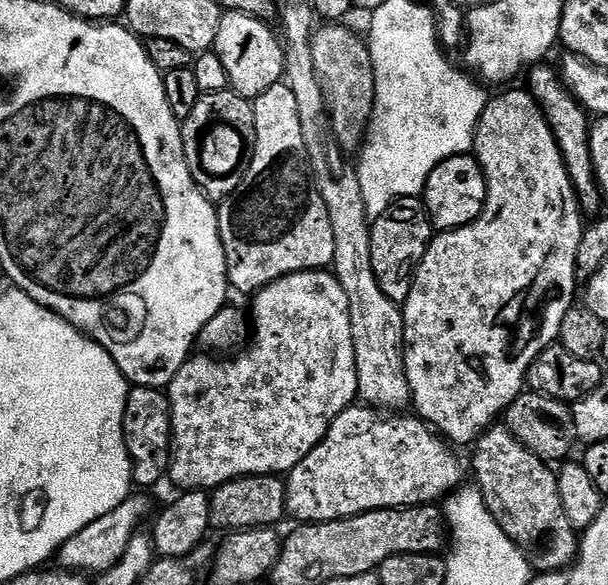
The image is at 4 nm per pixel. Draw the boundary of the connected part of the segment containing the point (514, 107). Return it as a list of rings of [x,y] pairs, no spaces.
[[[521,89],[521,91],[508,91],[505,95],[500,95],[489,102],[488,107],[484,111],[484,115],[481,117],[479,132],[479,147],[478,155],[481,160],[486,161],[488,159],[486,174],[488,177],[488,204],[484,206],[484,212],[474,220],[470,225],[465,227],[459,227],[456,231],[445,231],[443,233],[437,234],[433,238],[432,243],[428,247],[428,252],[426,257],[422,260],[419,267],[416,268],[416,273],[412,281],[412,292],[410,297],[402,305],[402,310],[404,312],[404,368],[406,369],[406,377],[410,381],[410,389],[412,390],[412,401],[411,406],[414,408],[415,414],[419,418],[423,419],[425,423],[431,425],[449,444],[457,445],[456,443],[468,443],[468,445],[475,444],[476,440],[484,434],[485,431],[489,430],[497,422],[496,419],[505,414],[508,408],[511,407],[513,401],[517,399],[526,391],[526,380],[529,378],[534,361],[537,359],[542,352],[546,350],[547,347],[553,346],[560,338],[560,330],[562,329],[562,321],[566,321],[566,313],[570,313],[574,304],[578,299],[578,291],[576,295],[576,278],[578,278],[578,272],[576,270],[576,262],[578,261],[578,249],[582,245],[582,237],[586,230],[586,219],[580,210],[580,201],[577,196],[574,185],[570,181],[570,173],[566,167],[566,161],[562,153],[560,152],[560,146],[550,125],[548,124],[548,118],[544,116],[544,111],[541,109],[537,103],[536,98],[532,96],[527,90]]]

